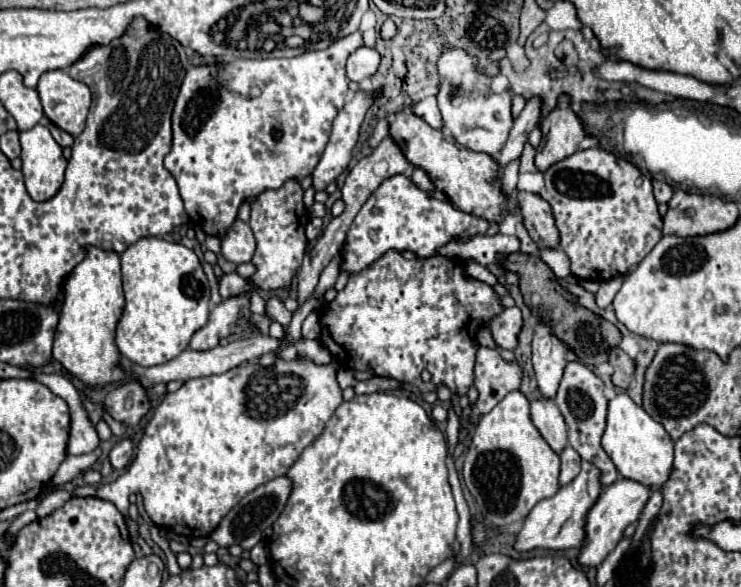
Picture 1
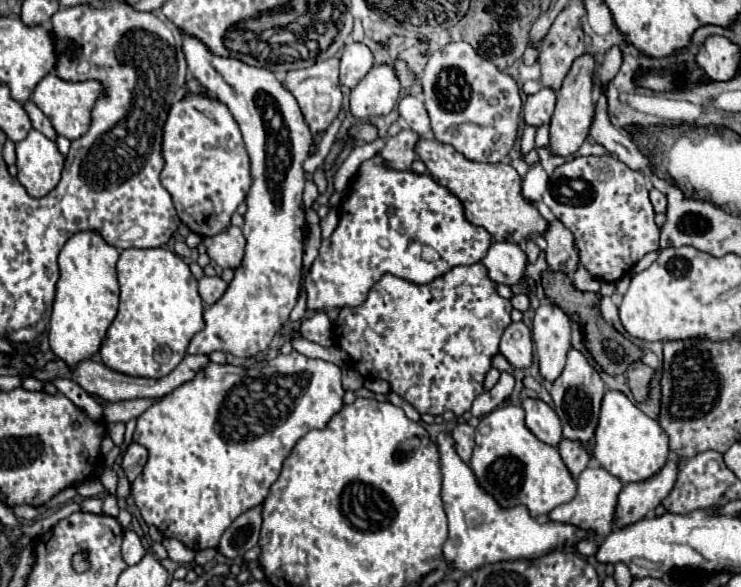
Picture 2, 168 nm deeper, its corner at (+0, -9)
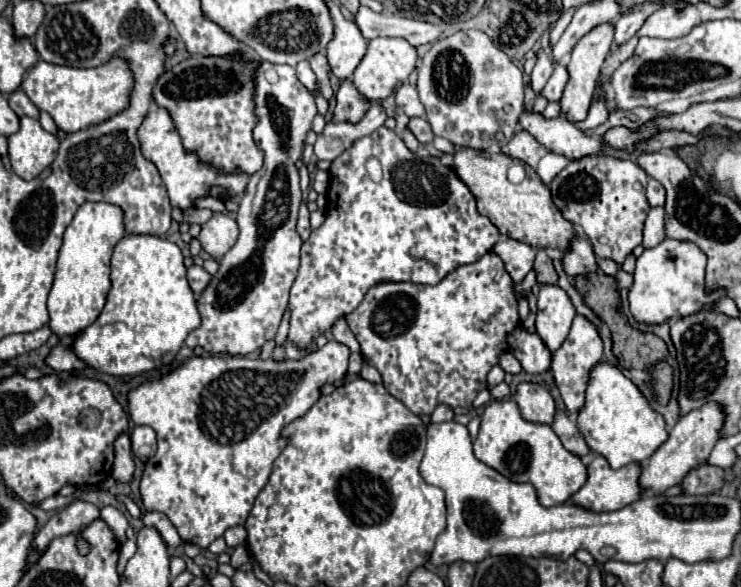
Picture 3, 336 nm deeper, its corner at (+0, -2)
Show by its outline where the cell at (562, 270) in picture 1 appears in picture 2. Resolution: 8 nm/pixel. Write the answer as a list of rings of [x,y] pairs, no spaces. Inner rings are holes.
[[[580,265],[574,273],[574,287],[580,291],[600,291],[600,285],[602,281],[596,281],[596,277],[592,277],[584,265]]]

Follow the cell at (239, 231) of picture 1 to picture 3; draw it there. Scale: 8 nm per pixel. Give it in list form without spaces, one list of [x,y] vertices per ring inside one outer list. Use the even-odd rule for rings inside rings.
[[[214,214],[206,224],[202,224],[198,240],[212,258],[220,260],[238,240],[238,224],[230,216]]]

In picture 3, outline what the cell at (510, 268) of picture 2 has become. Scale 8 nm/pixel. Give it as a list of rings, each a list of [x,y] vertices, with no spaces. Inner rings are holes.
[[[502,238],[494,244],[494,254],[498,254],[506,266],[506,272],[514,282],[522,282],[522,278],[532,270],[536,250],[524,242],[514,238]]]

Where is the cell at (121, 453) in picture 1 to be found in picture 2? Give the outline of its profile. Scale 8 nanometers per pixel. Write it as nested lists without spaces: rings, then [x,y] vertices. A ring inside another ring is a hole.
[[[130,443],[130,447],[126,449],[126,455],[122,459],[122,469],[130,483],[142,473],[146,461],[148,461],[148,451],[138,443]]]

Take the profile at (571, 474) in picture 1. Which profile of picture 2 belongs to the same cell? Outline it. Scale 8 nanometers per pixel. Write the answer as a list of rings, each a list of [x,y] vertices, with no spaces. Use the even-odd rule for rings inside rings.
[[[562,439],[558,443],[558,451],[560,451],[560,457],[566,463],[566,467],[570,469],[570,473],[572,473],[574,479],[588,467],[588,463],[592,459],[592,455],[584,449],[584,445],[580,441]]]

